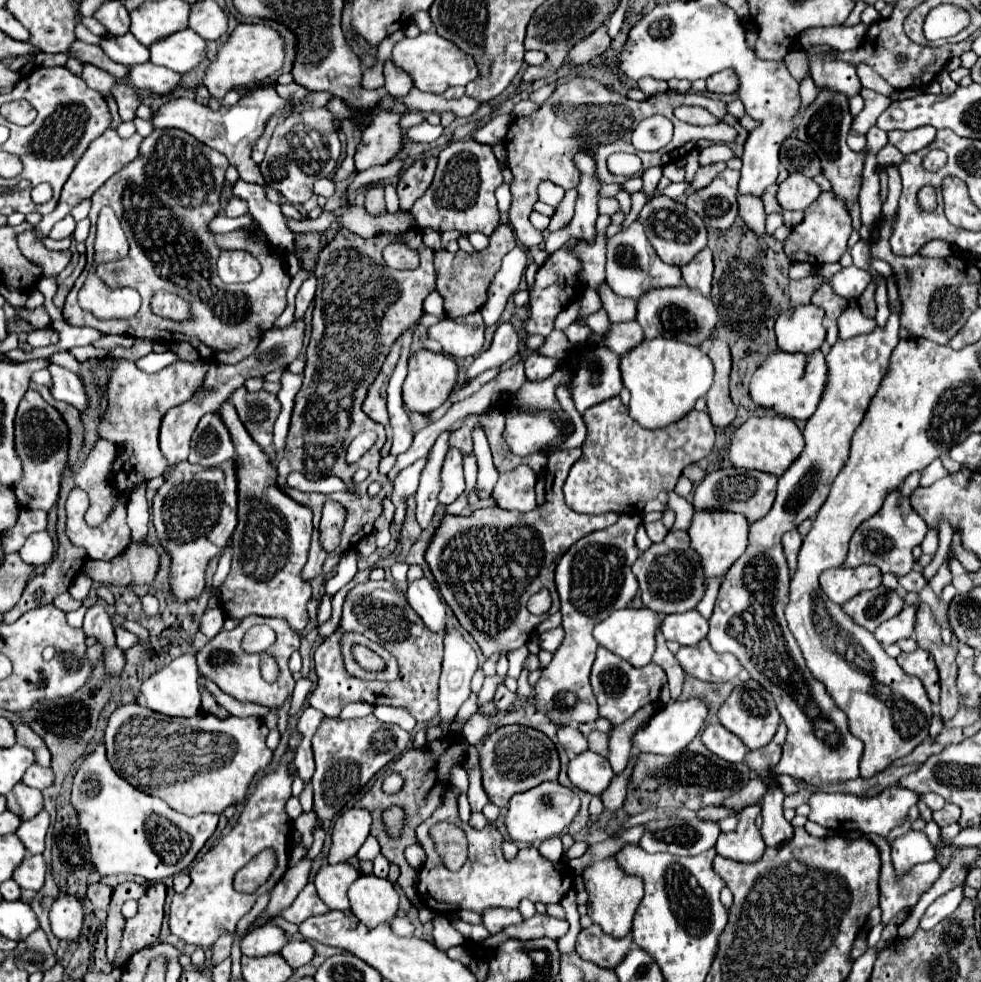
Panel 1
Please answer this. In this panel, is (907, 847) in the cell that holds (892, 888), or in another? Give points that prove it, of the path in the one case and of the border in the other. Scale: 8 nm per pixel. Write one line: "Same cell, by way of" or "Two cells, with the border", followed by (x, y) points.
Two cells, with the border (890, 846), (891, 861), (893, 861), (896, 878), (902, 878), (902, 876), (908, 874), (915, 865), (927, 863), (927, 861), (935, 859)

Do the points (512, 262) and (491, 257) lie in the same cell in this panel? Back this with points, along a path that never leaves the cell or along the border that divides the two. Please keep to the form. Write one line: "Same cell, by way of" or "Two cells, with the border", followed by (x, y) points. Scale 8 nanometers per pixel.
Two cells, with the border (480, 312), (481, 307), (487, 300), (489, 283), (499, 272), (503, 257), (518, 245)

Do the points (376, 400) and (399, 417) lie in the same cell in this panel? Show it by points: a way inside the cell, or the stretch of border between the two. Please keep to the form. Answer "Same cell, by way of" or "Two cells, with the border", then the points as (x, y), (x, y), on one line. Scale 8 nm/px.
Two cells, with the border (390, 454), (391, 445), (393, 445), (393, 428), (390, 426), (390, 415), (388, 414), (387, 407), (388, 384), (395, 372), (396, 366)

